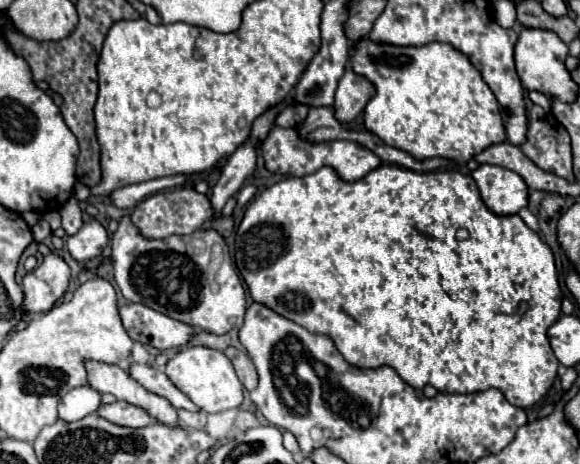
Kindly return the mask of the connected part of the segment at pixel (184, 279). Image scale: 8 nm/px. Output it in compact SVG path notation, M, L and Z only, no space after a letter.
M123 215L111 249L115 281L127 301L143 303L193 329L203 329L213 335L225 335L243 325L247 309L245 289L229 249L217 231L207 229L149 241L135 231L129 215Z

